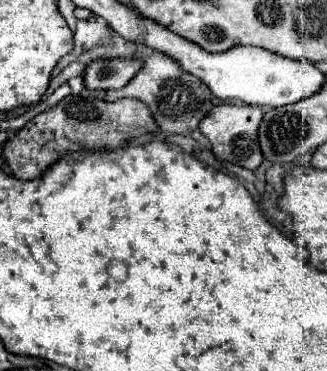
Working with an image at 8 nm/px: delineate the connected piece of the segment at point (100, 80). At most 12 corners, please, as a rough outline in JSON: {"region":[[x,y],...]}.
{"region":[[105,58],[87,64],[89,90],[119,90],[141,60]]}

